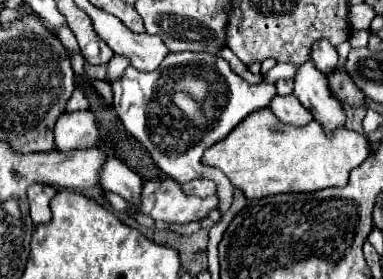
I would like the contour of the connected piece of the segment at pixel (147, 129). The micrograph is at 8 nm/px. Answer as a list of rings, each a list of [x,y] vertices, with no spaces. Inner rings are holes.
[[[176,52],[164,58],[164,64],[156,72],[140,72],[128,68],[122,80],[114,80],[112,84],[114,108],[126,126],[126,130],[152,154],[154,162],[164,168],[168,176],[176,182],[190,180],[214,180],[220,194],[220,212],[226,212],[232,204],[234,188],[230,180],[216,168],[208,168],[200,164],[202,152],[212,144],[228,136],[244,116],[268,108],[272,98],[276,96],[274,82],[248,84],[238,74],[234,74],[222,58],[216,58],[208,52]],[[176,92],[190,92],[192,98],[200,104],[200,110],[194,112],[198,118],[182,110],[172,110],[172,96]]]

